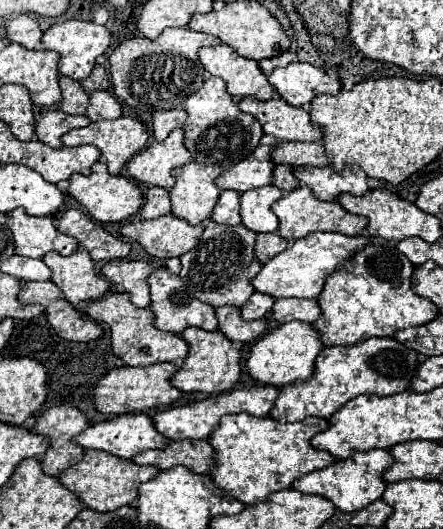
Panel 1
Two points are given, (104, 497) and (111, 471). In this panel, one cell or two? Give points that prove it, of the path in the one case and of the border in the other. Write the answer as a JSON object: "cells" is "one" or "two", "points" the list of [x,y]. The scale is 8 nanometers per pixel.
{"cells":"one","points":[[107,491]]}

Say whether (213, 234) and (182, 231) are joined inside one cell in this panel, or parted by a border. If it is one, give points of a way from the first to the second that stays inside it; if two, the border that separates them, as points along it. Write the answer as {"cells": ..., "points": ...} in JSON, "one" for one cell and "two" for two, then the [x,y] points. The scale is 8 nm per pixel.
{"cells":"two","points":[[179,257],[197,246],[204,230],[204,225],[202,224]]}

